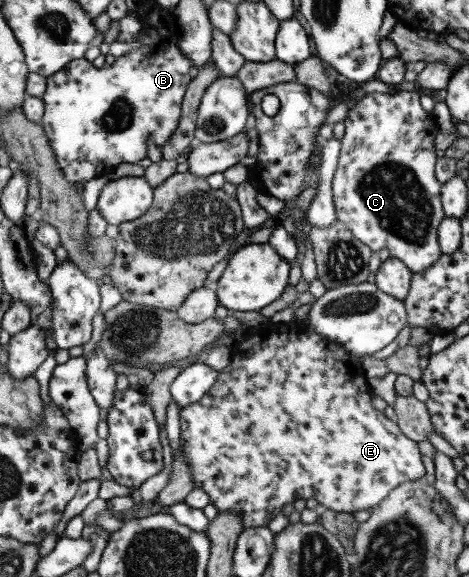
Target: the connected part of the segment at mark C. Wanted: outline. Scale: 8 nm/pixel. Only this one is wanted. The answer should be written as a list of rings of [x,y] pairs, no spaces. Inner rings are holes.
[[[402,86],[396,88],[394,93],[378,93],[370,92],[364,94],[362,99],[358,101],[350,110],[348,110],[346,118],[344,118],[344,134],[339,140],[339,155],[337,163],[333,170],[331,178],[331,197],[335,208],[336,219],[344,223],[344,226],[355,236],[362,244],[365,244],[372,252],[378,252],[382,248],[388,249],[388,254],[393,259],[400,259],[408,270],[412,273],[425,271],[429,264],[441,255],[439,244],[437,243],[437,226],[444,218],[440,200],[441,183],[434,177],[434,136],[439,132],[439,129],[434,124],[430,112],[426,112],[419,103],[420,94],[417,93],[417,87]]]

